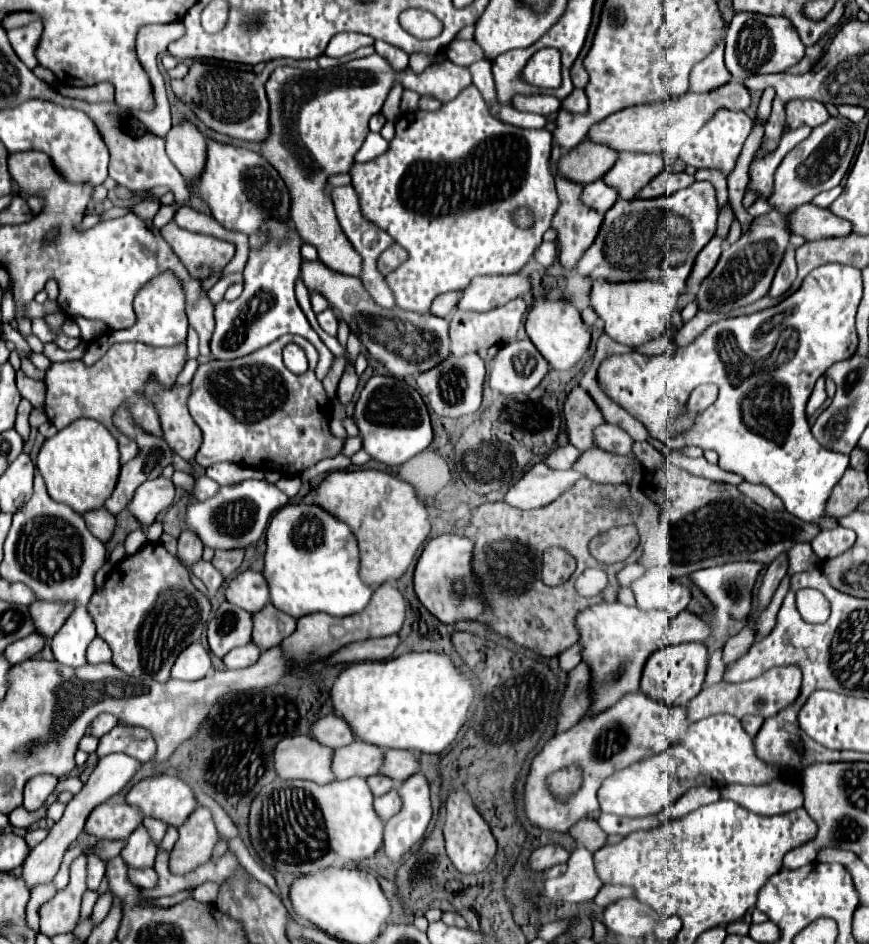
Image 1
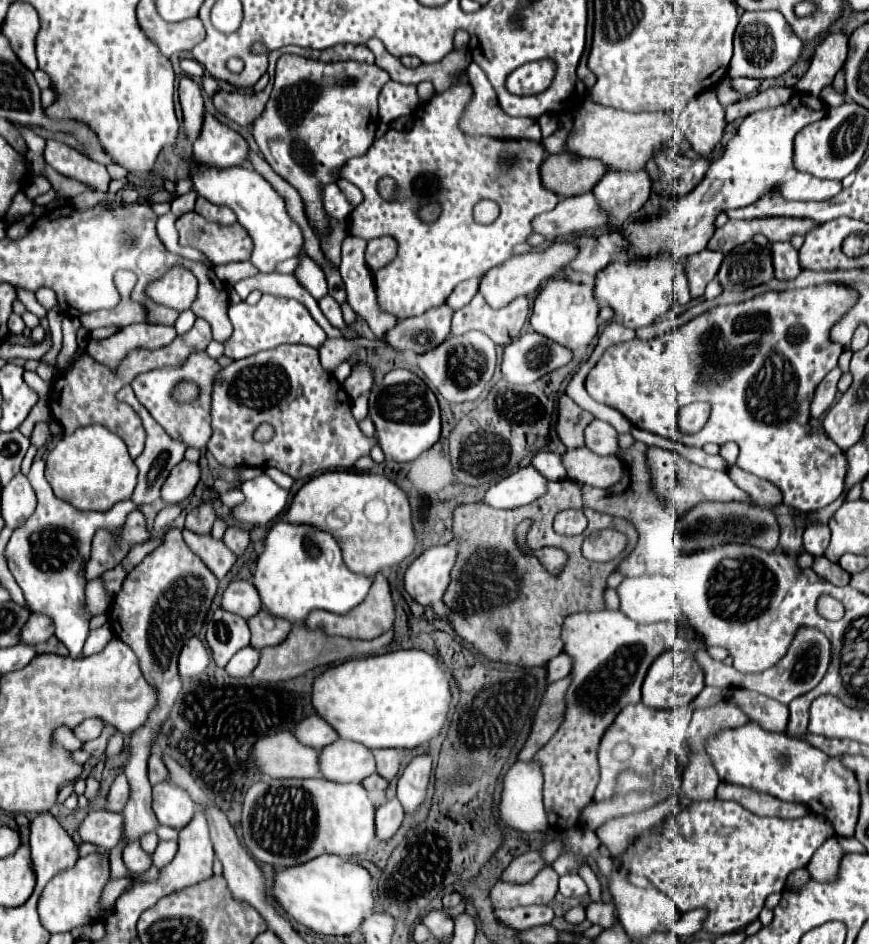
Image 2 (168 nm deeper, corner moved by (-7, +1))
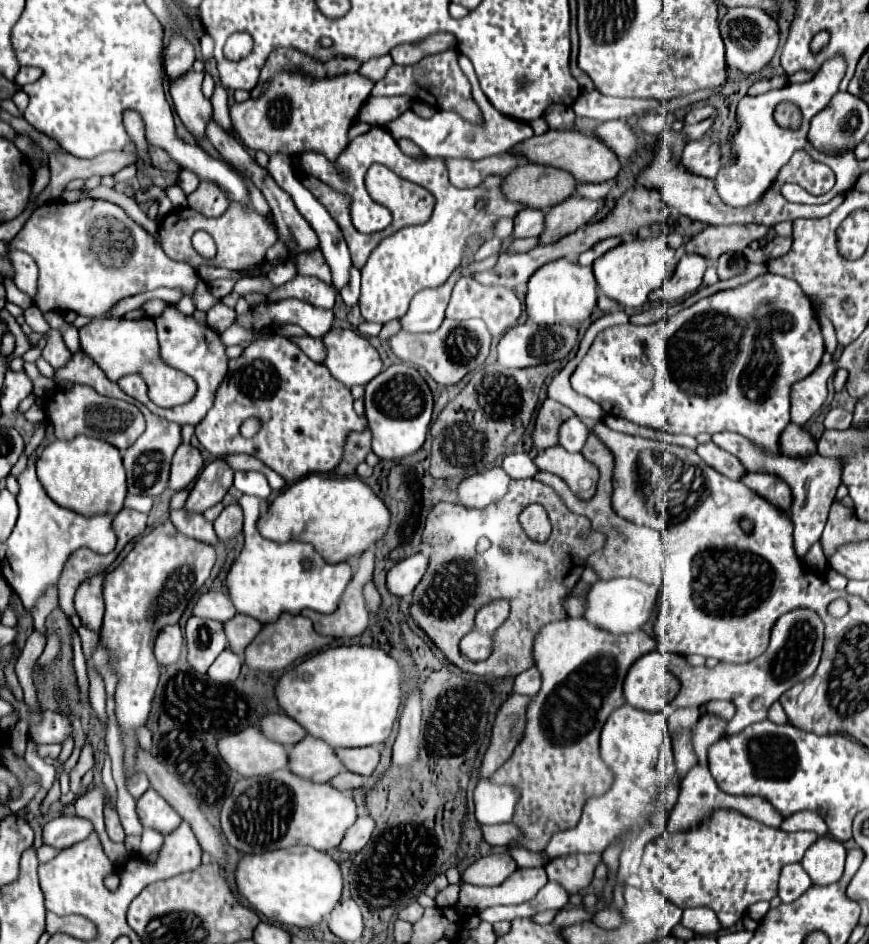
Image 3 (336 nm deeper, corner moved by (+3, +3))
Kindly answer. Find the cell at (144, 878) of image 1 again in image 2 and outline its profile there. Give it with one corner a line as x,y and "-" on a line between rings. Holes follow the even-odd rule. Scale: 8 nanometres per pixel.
132,841
132,845
124,847
124,863
134,873
146,873
150,869
150,855
142,851
138,841

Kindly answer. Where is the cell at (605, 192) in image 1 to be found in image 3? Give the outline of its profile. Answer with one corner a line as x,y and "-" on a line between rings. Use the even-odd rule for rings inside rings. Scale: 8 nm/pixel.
528,207
514,219
514,237
538,237
546,229
546,211

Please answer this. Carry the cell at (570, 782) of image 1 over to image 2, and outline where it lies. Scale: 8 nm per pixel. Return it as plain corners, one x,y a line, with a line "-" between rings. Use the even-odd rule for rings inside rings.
596,611
596,613
574,613
564,619
562,625
562,635
560,639
564,641
564,653
572,657
572,681
568,685
566,693
566,711
564,711
564,721
560,729
554,733
554,737
544,745
536,755
534,763
540,765
542,777
544,777
544,809
550,819
550,827
556,831
566,831
578,825
580,813
586,805
592,803
594,789
600,781
600,771
598,771
598,745
606,729
612,725
620,709
624,705
632,705
640,701
640,687
644,681
644,675
652,661
662,655
666,649
662,635
658,633
656,625
640,625
628,619
624,613
618,611

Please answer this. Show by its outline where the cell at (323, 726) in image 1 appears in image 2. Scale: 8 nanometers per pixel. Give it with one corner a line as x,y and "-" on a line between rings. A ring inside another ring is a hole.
310,715
300,721
300,725
292,729
292,733
296,735
296,739
300,739
302,745
312,745
312,749
322,749
338,739
336,731
318,715

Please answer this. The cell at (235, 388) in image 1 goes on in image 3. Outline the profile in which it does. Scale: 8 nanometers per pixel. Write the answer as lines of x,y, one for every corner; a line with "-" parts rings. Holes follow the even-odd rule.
274,335
250,343
250,347
246,347
238,359
232,359
228,363
228,375
224,377
224,381
216,391
212,409
196,427
196,437
214,459
234,453
246,453
258,457
264,465
274,469
278,475
286,479
286,483
294,483
310,473
332,473
340,465
348,435
362,433
368,425
366,417
358,417
354,413
352,403
354,401
350,389
342,387
342,383
338,383
330,375
326,365
314,363
288,337
-
248,417
258,417
262,421
262,429
254,439
244,439
238,433
242,421

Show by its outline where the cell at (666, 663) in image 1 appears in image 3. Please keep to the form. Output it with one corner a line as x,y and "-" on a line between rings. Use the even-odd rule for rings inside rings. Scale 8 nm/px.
660,651
642,655
624,679
624,699
644,711
662,711
680,691
680,681
666,669

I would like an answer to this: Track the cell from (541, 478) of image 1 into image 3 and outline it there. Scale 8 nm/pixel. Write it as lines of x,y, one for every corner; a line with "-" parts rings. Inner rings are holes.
494,467
464,479
458,487
458,499
462,505
472,509
484,509
492,503
498,503
508,493
510,477
504,469

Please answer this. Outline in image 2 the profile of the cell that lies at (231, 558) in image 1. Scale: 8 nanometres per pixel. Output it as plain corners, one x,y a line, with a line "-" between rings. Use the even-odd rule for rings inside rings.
232,525
226,529
224,533
224,543
228,549
232,549
236,555
242,555
250,543
250,537
248,537
248,531
238,527
238,525

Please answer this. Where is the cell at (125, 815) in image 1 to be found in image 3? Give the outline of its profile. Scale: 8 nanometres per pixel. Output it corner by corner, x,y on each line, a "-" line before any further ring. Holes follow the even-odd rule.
62,815
44,825
42,837
44,837
44,843
58,849
66,849
78,841
84,841
92,831
94,831
94,825
88,819
82,819
76,815

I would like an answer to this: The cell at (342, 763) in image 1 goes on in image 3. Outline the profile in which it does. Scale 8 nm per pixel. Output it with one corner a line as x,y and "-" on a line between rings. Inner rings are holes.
308,735
302,739
302,743
298,743
298,747
290,749
290,769
306,779
330,781
346,767
336,755
334,747
322,739

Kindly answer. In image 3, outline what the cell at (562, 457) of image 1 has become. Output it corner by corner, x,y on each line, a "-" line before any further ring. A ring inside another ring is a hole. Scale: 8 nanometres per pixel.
512,453
504,459
502,469
512,477
512,479
528,479
534,477
540,469
536,467
534,459
528,453

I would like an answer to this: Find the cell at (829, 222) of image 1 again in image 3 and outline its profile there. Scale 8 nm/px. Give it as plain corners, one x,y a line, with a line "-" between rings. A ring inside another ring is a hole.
758,223
706,227
684,245
684,251
702,255
710,263
716,263
722,253
726,253
726,251
742,251
750,241
766,237
768,231
770,231
770,227
758,225

